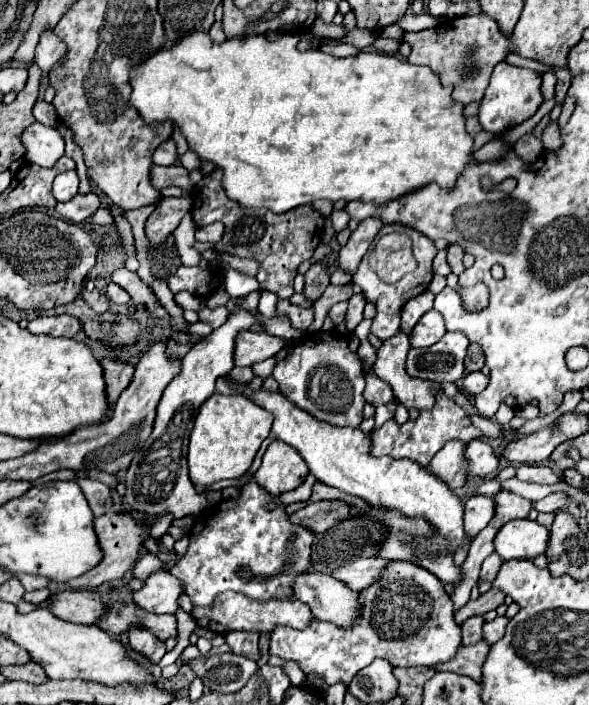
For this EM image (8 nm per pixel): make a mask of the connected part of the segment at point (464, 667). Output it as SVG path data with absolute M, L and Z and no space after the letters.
M478 642L472 646L460 646L460 650L456 652L456 656L452 660L436 664L432 668L436 672L454 672L454 674L462 674L462 676L468 676L468 678L480 682L482 664L484 664L488 650L490 650L490 644L486 644L486 642Z

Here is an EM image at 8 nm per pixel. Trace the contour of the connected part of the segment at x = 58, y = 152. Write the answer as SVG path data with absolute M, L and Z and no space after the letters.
M34 122L24 130L22 142L26 148L26 160L44 168L52 168L64 156L64 138L56 128L48 128Z

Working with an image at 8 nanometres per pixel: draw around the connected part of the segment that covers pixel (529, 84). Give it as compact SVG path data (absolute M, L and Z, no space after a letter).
M500 62L490 78L490 84L486 88L484 98L480 100L480 110L478 110L478 120L482 130L500 136L506 130L522 124L524 120L532 118L540 104L544 102L542 96L542 74L528 70L528 68L518 68L506 62Z

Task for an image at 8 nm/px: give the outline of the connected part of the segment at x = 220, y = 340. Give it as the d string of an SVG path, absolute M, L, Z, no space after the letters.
M238 308L226 324L222 324L218 330L214 330L210 336L204 338L204 342L198 342L190 348L190 352L182 358L182 370L174 380L166 386L158 408L156 408L156 420L154 430L148 438L148 442L138 448L136 458L132 458L132 464L126 472L124 486L126 492L122 496L120 512L142 512L148 516L158 514L172 514L174 518L184 516L200 516L210 504L208 498L196 492L188 478L188 466L186 466L186 452L188 452L188 436L194 426L194 418L202 406L204 400L208 400L214 394L214 384L220 376L226 376L234 368L232 348L236 342L236 336L240 330L250 330L252 324L258 320L254 314L246 312L244 308Z

